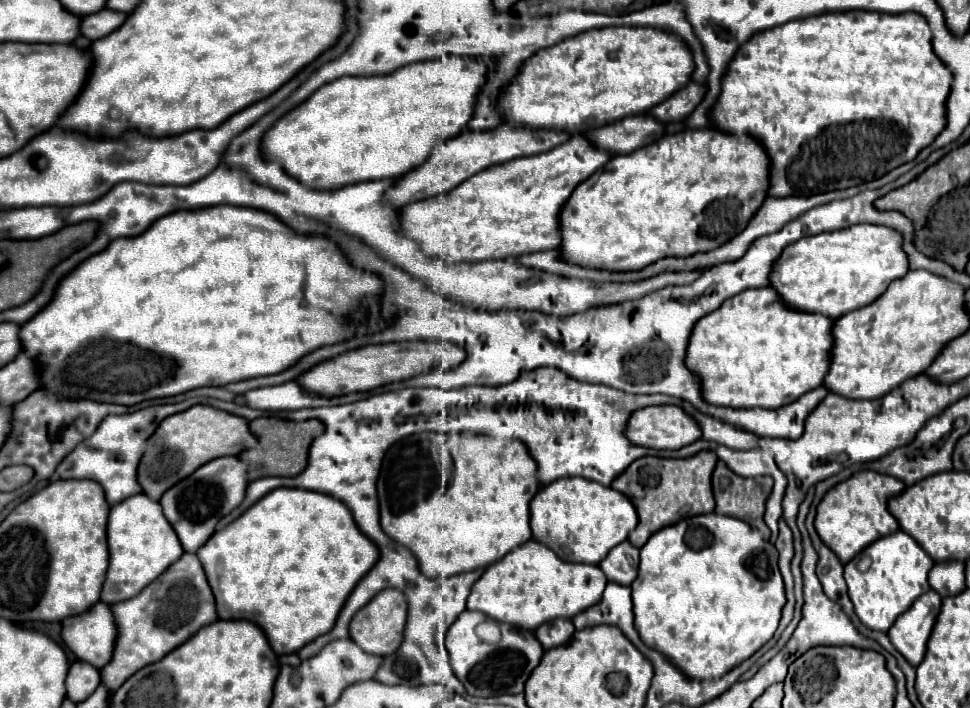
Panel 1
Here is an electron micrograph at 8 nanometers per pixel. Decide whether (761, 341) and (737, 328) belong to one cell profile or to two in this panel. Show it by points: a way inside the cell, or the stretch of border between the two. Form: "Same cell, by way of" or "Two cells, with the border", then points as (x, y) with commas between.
Same cell, by way of (747, 332)

